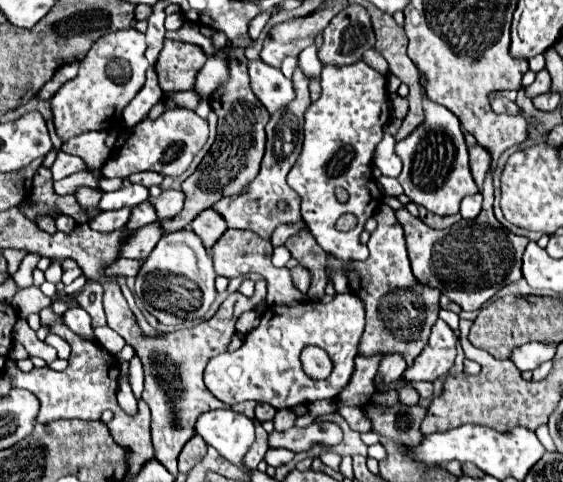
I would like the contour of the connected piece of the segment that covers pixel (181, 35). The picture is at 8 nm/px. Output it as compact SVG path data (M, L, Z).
M184 20L184 24L180 26L180 30L166 32L166 38L170 38L170 40L190 42L190 44L198 44L206 54L216 52L216 50L212 48L212 40L210 40L210 38L206 38L206 36L200 32L200 28L198 28L196 24L192 26L192 22L188 22L188 20Z

